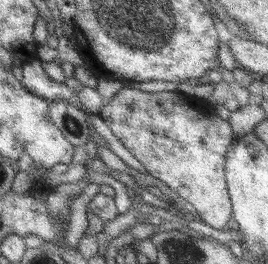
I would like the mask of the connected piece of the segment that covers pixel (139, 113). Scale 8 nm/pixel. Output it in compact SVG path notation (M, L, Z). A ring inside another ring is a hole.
M130 85L120 89L111 99L107 100L99 112L108 128L120 139L130 154L146 168L146 172L158 180L162 180L170 190L174 190L180 198L184 198L196 210L196 217L208 226L218 230L226 230L230 221L232 208L228 196L228 184L224 174L224 163L230 143L234 141L231 124L216 114L214 106L206 103L204 110L186 93L158 92L148 94L140 90L132 90Z

